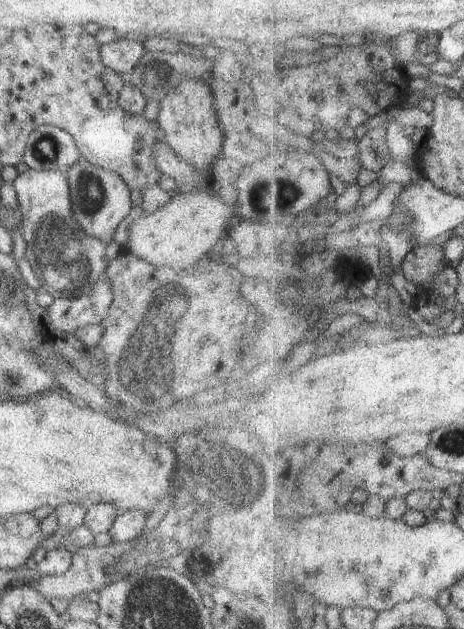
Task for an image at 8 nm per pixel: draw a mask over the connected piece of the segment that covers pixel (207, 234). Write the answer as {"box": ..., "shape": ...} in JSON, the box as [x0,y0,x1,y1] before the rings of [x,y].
{"box":[123,190,237,271],"shape":[[[196,190],[188,194],[178,192],[178,196],[174,193],[166,205],[152,213],[143,214],[128,228],[128,242],[123,250],[155,268],[186,271],[196,260],[212,252],[232,218],[237,218],[235,208],[218,200],[214,192]]]}

